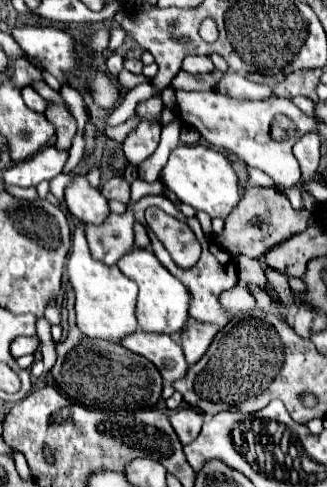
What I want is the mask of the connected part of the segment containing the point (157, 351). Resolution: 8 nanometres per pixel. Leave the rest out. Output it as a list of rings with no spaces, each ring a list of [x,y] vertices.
[[[137,328],[135,334],[129,334],[119,344],[125,346],[127,350],[151,360],[159,368],[163,380],[167,380],[167,382],[175,382],[175,380],[183,378],[187,372],[187,362],[185,362],[183,350],[177,344],[177,340],[173,340],[173,336],[143,334],[143,330]]]

